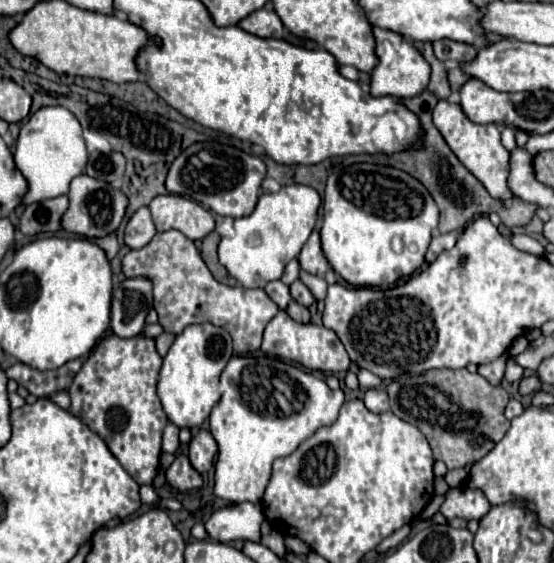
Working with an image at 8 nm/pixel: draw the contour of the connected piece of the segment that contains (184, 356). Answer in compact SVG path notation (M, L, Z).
M192 324L176 336L174 344L164 356L157 382L157 394L170 422L174 422L178 428L196 428L210 416L210 410L220 400L218 378L232 354L230 334L214 324Z

